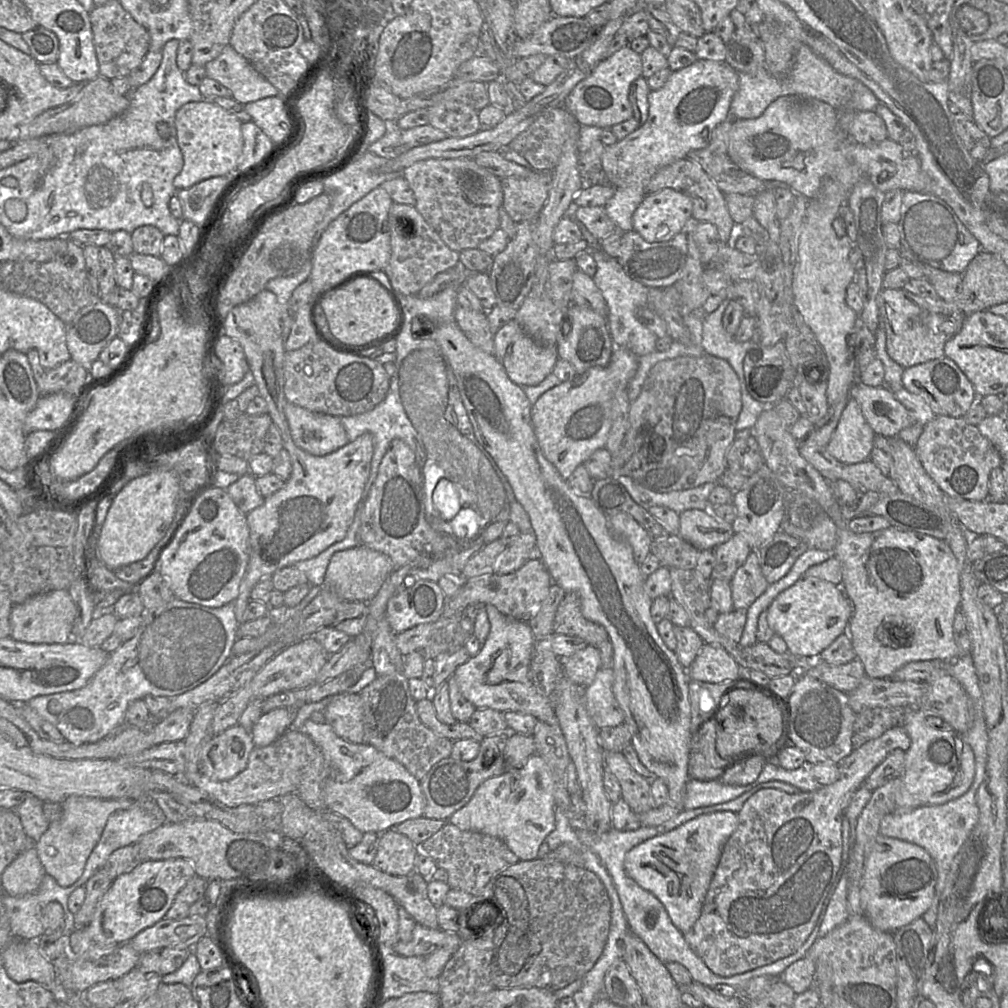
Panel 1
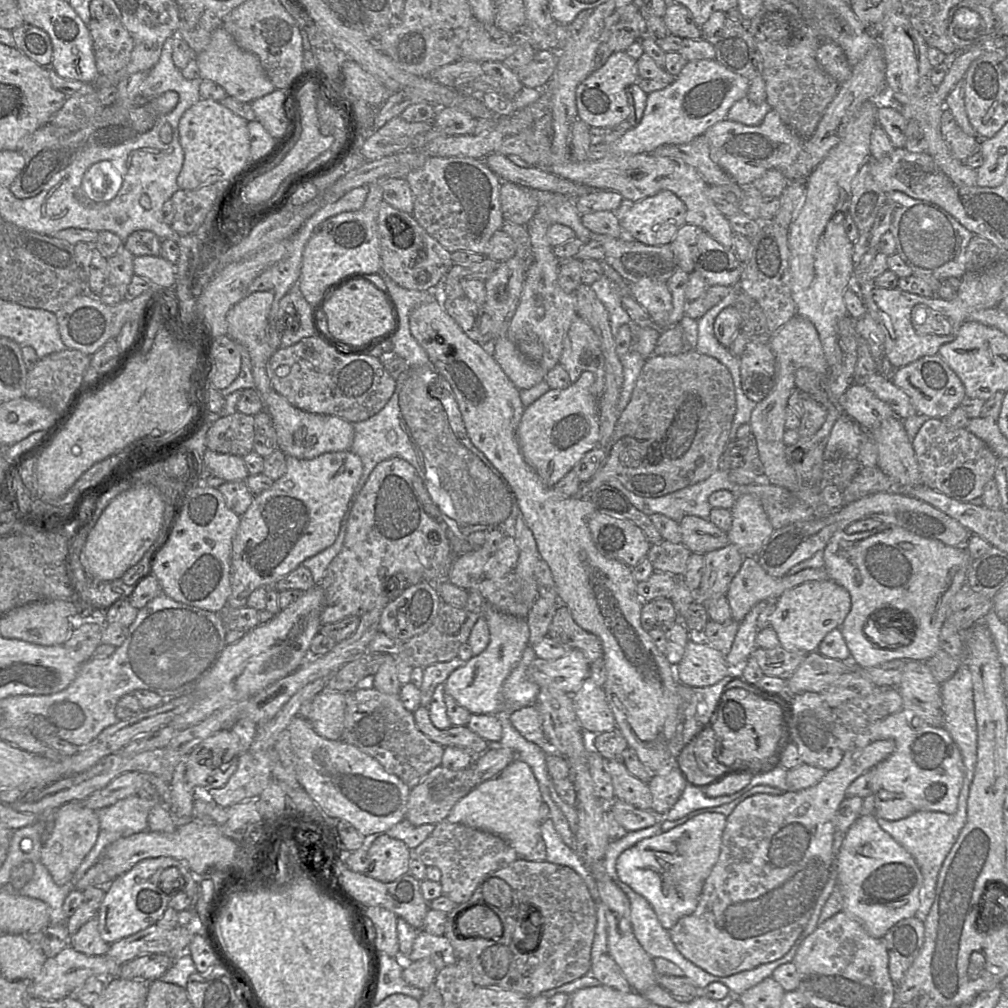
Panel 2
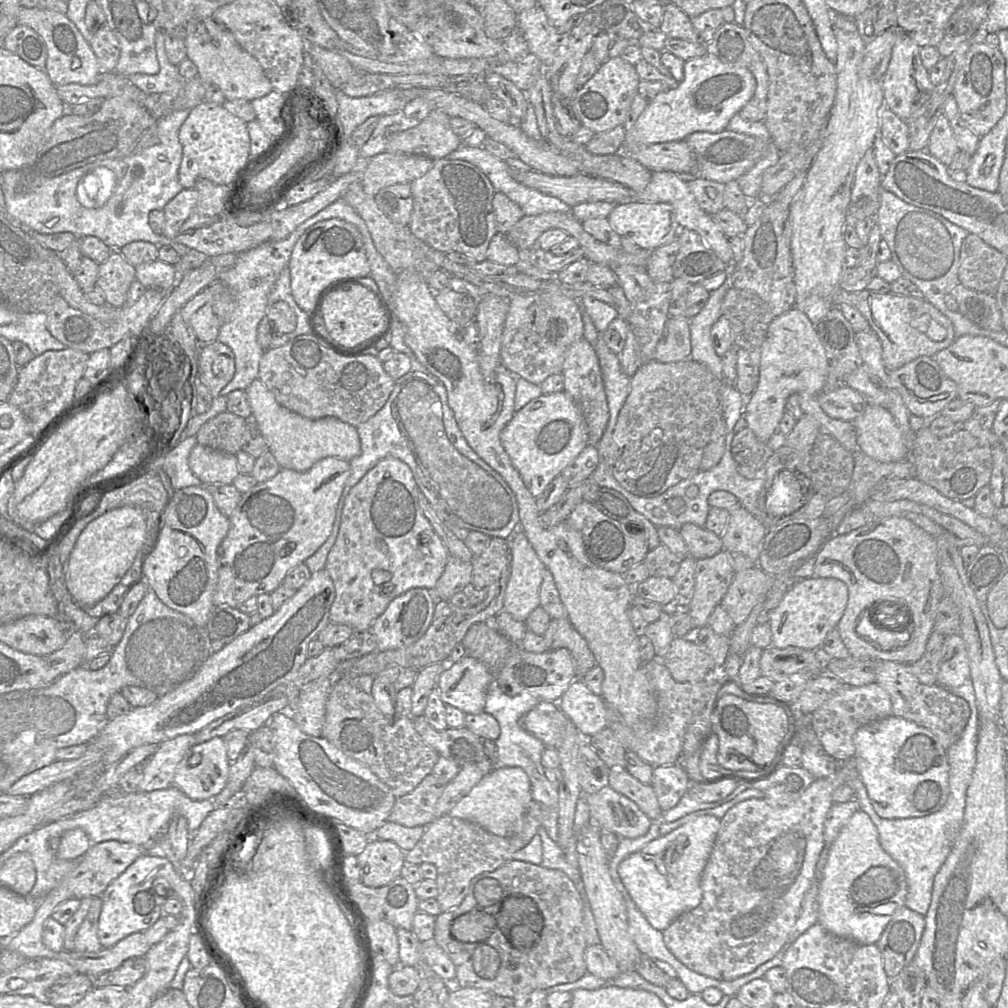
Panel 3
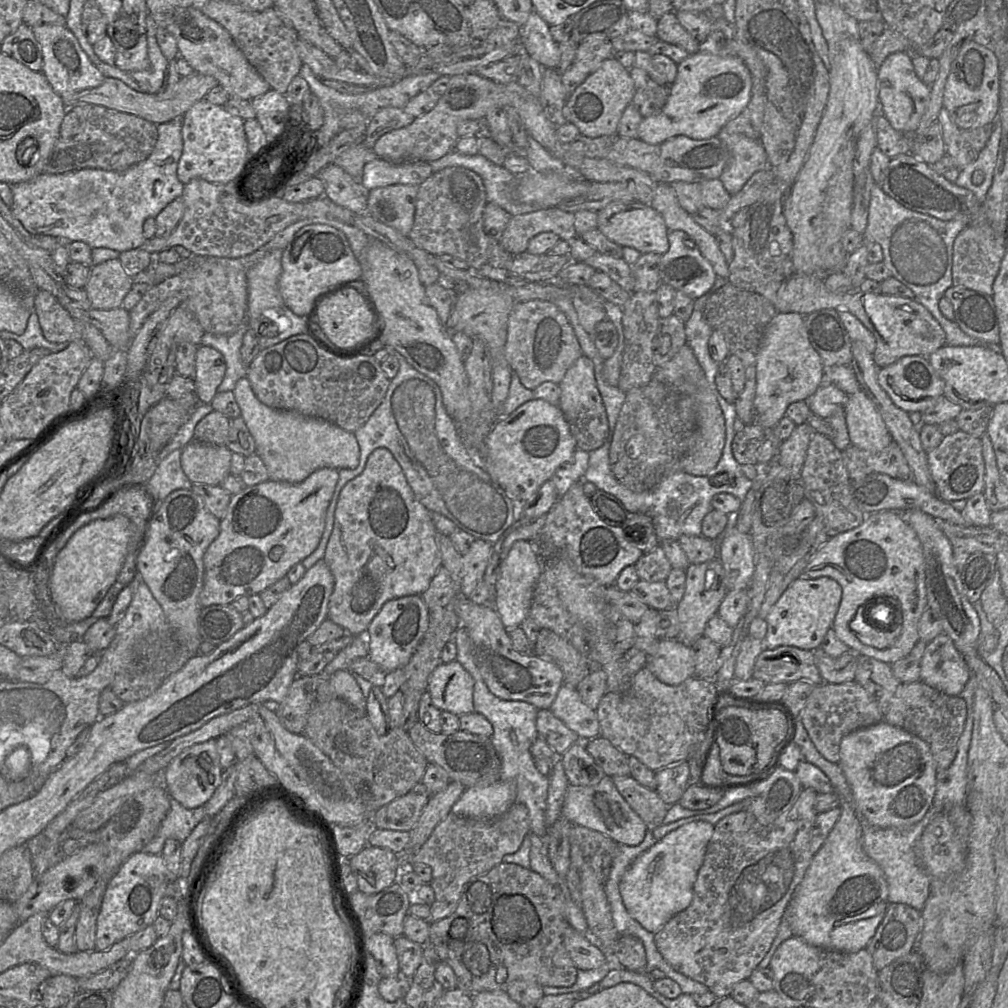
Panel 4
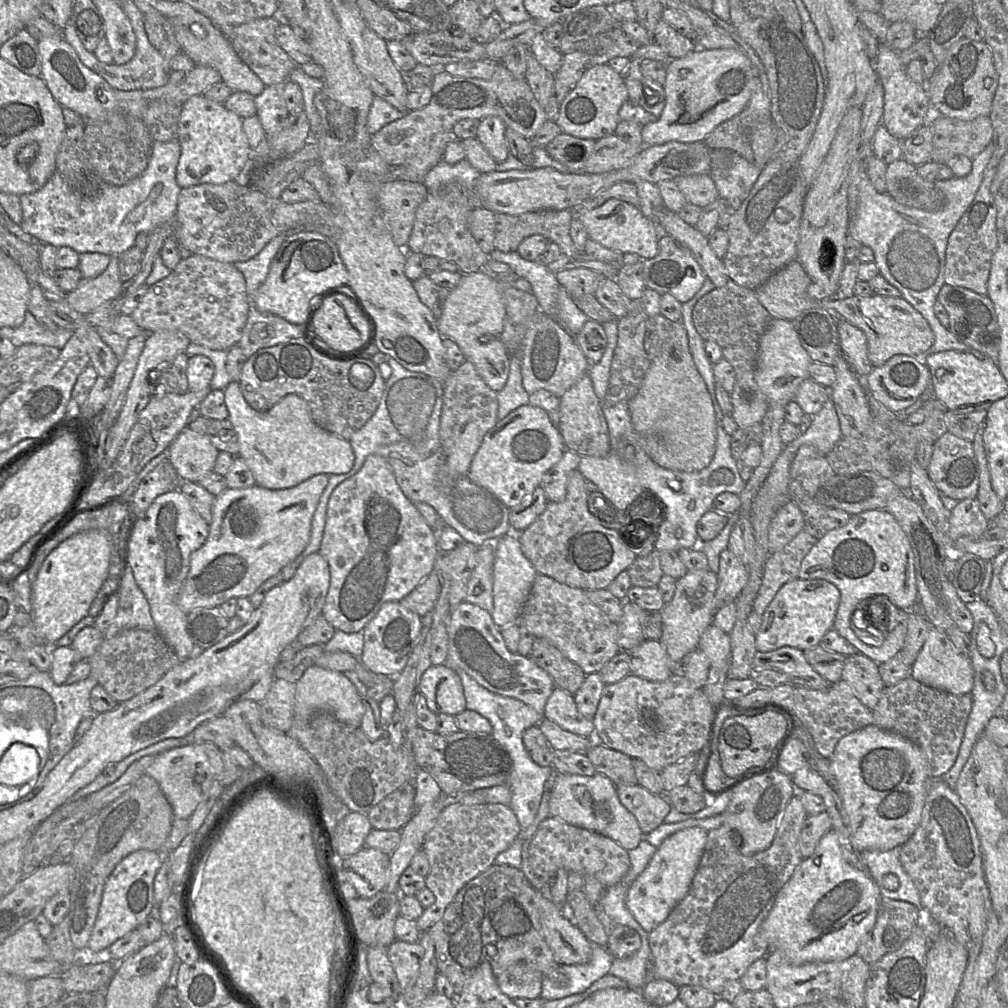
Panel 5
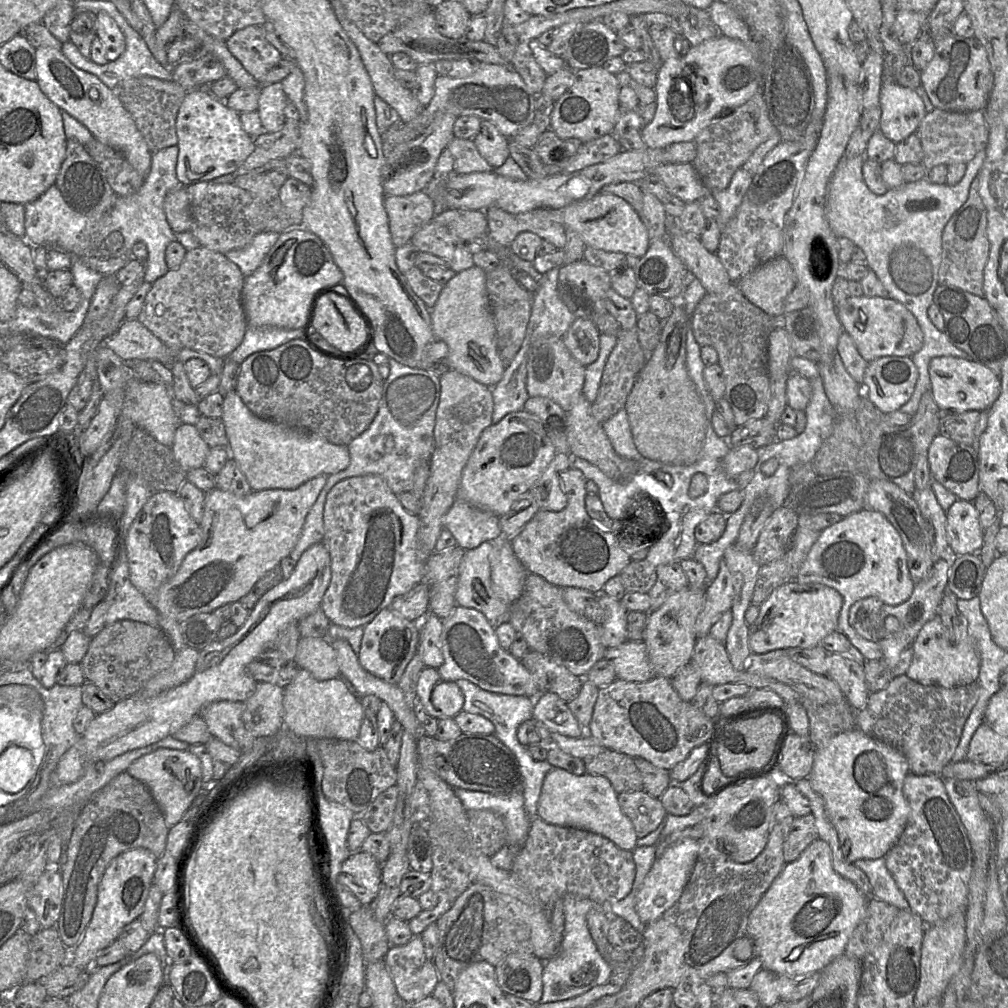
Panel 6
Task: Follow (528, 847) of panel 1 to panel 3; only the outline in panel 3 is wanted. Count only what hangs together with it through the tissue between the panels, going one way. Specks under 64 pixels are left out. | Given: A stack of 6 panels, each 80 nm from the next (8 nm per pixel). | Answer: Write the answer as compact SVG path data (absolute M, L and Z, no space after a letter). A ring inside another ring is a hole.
M495 766L449 811L448 815L473 822L494 835L510 837L521 832L531 801L531 783L522 768Z

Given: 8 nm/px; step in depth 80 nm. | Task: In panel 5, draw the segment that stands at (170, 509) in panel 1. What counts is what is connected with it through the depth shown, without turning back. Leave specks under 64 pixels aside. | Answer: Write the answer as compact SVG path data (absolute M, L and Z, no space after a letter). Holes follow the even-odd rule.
M91 530L72 536L53 550L31 584L32 625L12 626L14 637L23 645L55 644L87 616L91 603L109 576L111 548L108 534Z

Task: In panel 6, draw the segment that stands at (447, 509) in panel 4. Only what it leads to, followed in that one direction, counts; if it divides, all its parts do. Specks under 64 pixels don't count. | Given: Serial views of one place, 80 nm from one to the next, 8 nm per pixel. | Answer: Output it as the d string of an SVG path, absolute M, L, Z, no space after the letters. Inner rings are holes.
M391 358L387 364L389 376L383 384L377 413L369 427L347 445L350 456L348 467L327 477L316 502L306 516L301 535L289 555L295 563L310 546L322 542L326 496L338 482L372 474L380 476L394 494L411 492L423 495L435 449L434 426L440 399L440 373L411 368ZM456 499L443 517L442 527L449 530L464 550L474 549L502 534L499 517Z

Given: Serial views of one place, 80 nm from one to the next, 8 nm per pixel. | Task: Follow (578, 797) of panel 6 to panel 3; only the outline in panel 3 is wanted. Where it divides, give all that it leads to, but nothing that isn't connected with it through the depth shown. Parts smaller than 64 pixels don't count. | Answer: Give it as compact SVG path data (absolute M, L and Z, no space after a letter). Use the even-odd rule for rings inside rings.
M609 785L595 794L586 795L585 801L589 818L601 830L611 831L621 838L641 837L653 822L632 800Z

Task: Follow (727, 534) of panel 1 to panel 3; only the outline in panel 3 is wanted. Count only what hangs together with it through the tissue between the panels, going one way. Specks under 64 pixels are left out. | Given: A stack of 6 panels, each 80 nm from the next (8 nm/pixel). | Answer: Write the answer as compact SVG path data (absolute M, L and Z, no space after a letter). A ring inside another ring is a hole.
M685 523L679 529L687 553L696 560L709 558L723 550L722 535L692 523Z

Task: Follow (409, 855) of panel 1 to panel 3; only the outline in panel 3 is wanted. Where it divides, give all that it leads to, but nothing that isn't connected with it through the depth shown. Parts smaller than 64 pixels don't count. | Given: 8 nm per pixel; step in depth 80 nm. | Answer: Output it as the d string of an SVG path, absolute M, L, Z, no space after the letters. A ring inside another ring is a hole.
M376 840L356 855L361 882L371 888L385 886L401 877L406 853L394 842Z

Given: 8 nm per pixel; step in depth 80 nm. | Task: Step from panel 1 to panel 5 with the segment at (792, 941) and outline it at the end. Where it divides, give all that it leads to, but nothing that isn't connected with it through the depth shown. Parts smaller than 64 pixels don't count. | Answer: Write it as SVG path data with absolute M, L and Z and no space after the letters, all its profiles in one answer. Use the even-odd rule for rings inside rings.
M794 795L780 818L771 845L751 856L740 852L737 836L729 826L721 825L708 832L704 852L687 895L664 922L649 932L650 980L667 980L678 987L699 985L720 997L727 980L739 980L754 961L768 954L770 948L760 933L760 927L777 893L803 860L799 836L807 816L799 796Z

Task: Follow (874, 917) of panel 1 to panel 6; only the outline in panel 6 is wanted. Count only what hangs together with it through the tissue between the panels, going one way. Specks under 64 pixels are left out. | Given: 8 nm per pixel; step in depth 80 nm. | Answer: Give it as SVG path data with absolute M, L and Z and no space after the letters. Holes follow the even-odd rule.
M817 838L774 879L750 914L744 939L752 941L762 969L805 977L844 955L852 932L865 915L867 902L854 883L834 870L829 844Z

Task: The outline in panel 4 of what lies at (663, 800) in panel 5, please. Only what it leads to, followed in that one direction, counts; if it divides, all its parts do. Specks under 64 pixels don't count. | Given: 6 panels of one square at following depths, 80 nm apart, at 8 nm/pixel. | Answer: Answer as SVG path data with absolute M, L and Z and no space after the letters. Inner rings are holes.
M615 776L612 781L649 831L663 825L663 820L671 805L666 804L655 790L642 786L632 776Z

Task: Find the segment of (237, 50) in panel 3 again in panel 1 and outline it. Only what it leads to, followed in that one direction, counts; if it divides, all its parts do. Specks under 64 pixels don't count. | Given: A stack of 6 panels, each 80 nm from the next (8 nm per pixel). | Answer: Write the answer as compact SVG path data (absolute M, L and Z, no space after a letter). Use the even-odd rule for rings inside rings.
M230 44L217 58L208 62L204 69L208 78L228 88L232 98L241 104L279 94L279 90Z

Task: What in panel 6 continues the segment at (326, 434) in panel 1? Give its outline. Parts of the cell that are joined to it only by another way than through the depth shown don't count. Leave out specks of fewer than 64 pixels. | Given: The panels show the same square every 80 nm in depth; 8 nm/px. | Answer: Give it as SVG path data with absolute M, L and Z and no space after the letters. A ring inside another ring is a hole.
M235 390L224 397L221 420L229 440L230 457L245 475L252 491L294 490L317 476L329 476L346 469L350 456L345 445L332 444L324 438L283 427L273 421L254 415Z

